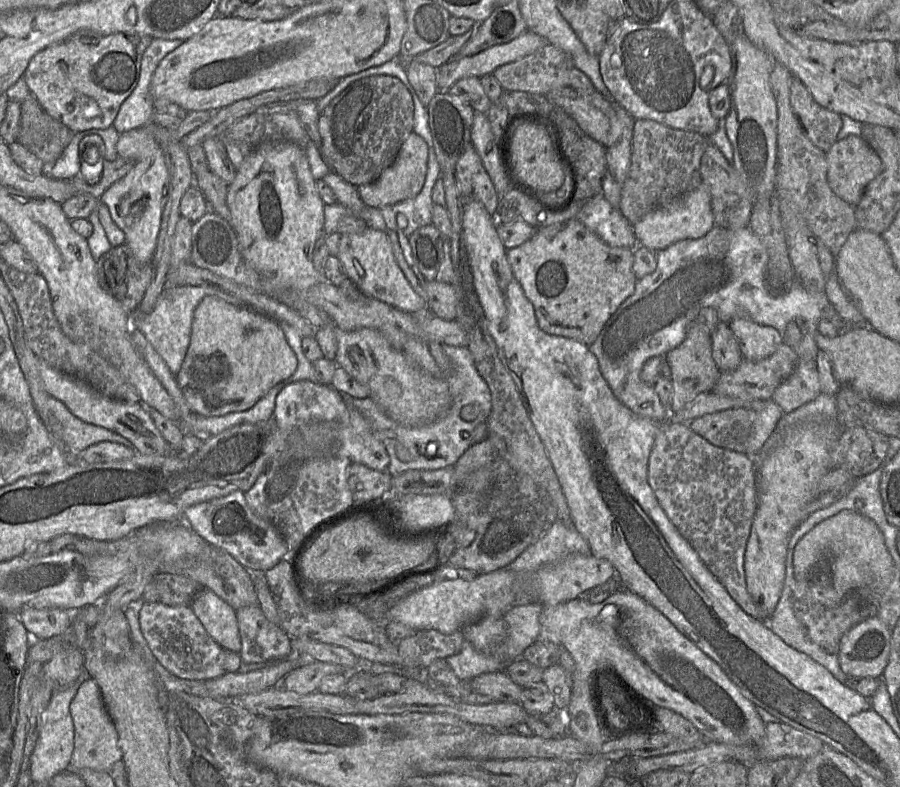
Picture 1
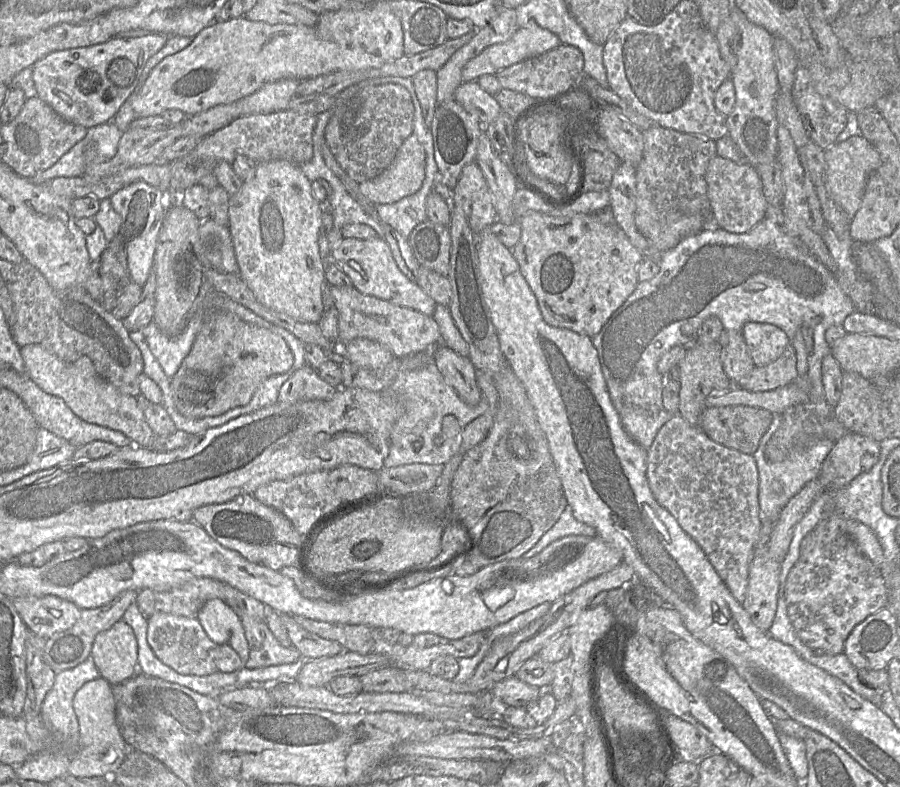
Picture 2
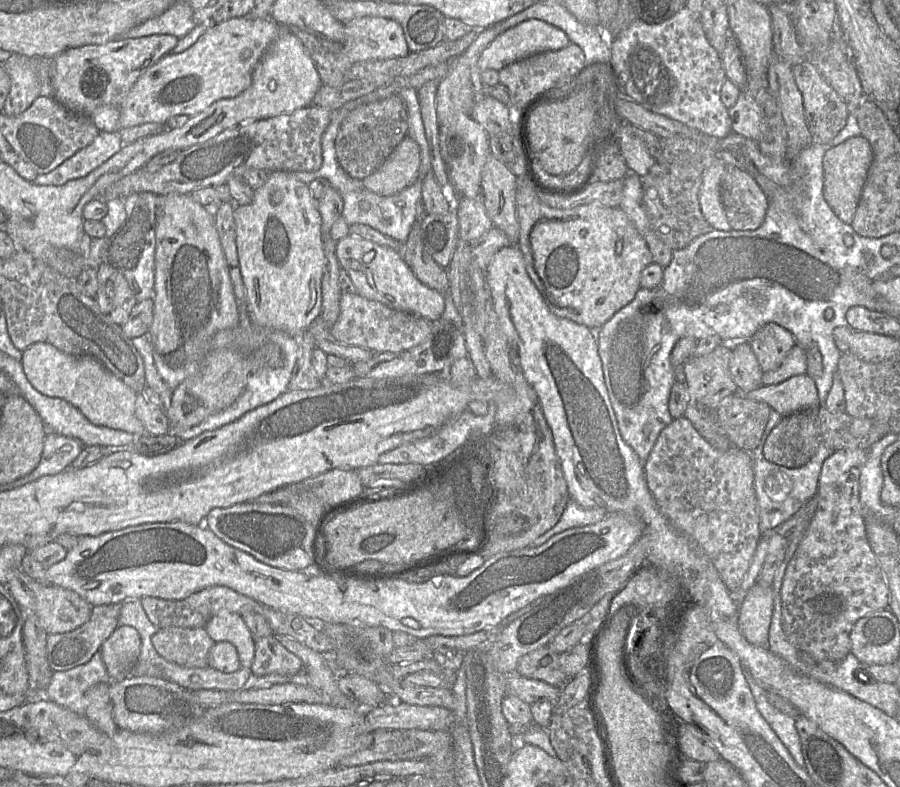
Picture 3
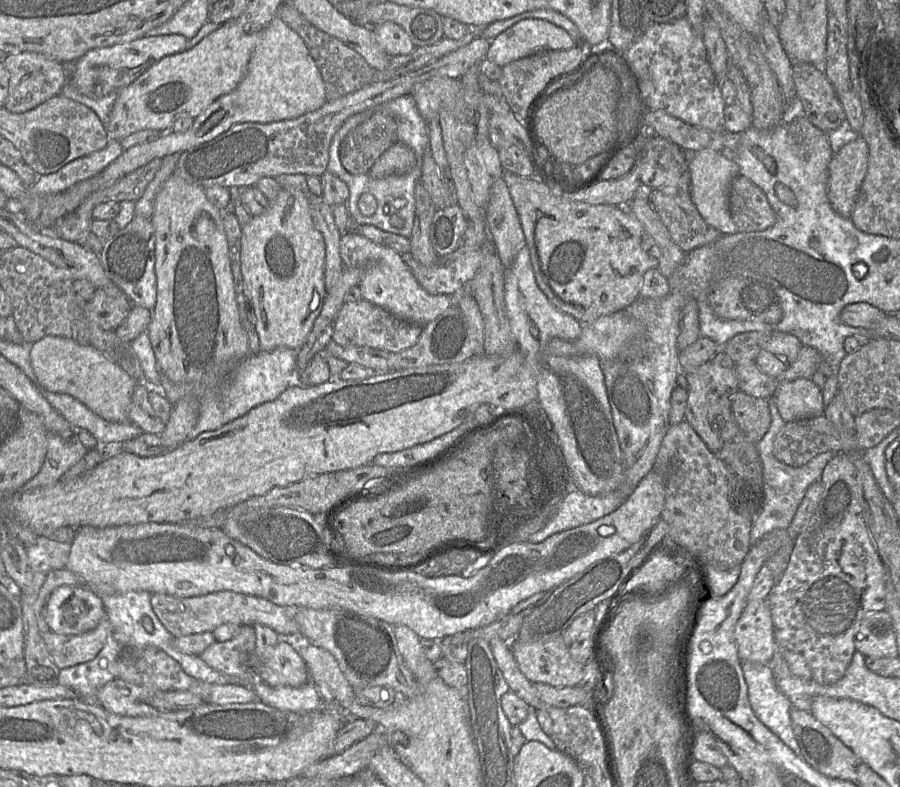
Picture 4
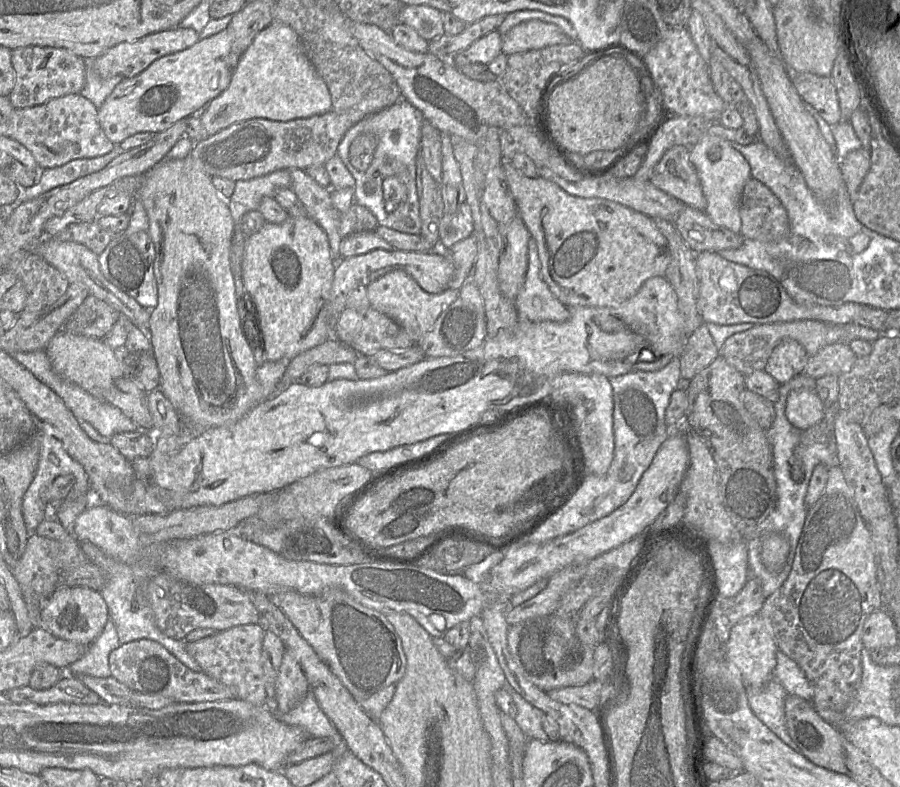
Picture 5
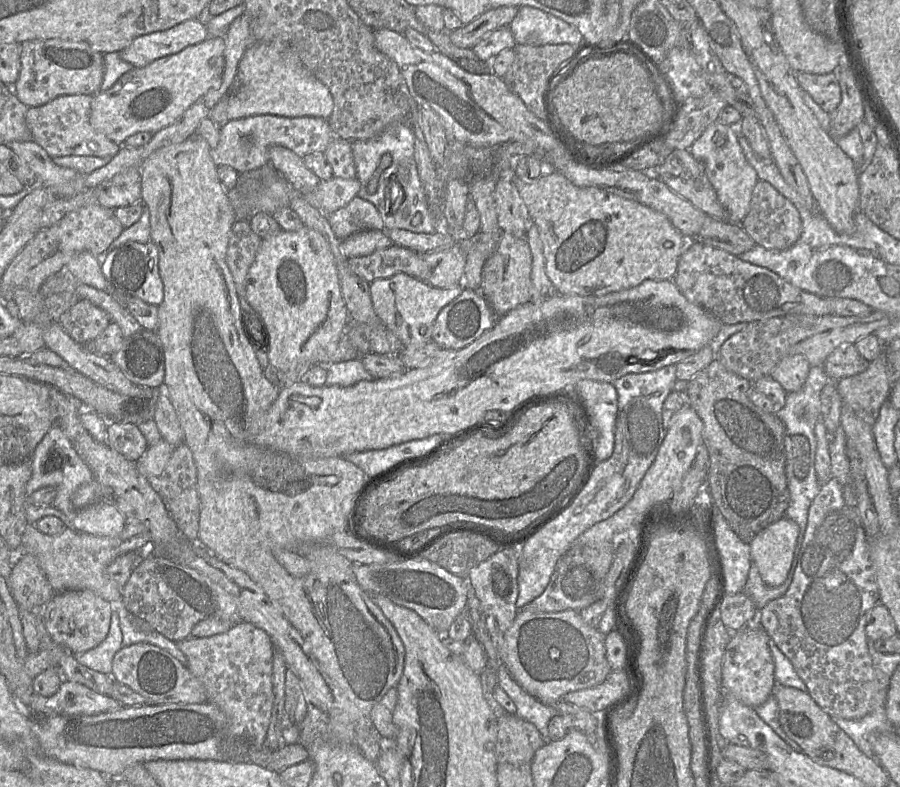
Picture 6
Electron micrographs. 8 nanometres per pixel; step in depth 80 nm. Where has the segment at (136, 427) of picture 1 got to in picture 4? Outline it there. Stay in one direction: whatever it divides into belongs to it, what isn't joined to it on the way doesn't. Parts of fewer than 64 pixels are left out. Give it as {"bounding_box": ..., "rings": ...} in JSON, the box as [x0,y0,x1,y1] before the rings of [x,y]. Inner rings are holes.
{"bounding_box":[30,335,137,421],"rings":[[[48,335],[31,344],[30,360],[38,383],[45,390],[69,394],[107,421],[130,421],[128,410],[137,382],[99,350]]]}

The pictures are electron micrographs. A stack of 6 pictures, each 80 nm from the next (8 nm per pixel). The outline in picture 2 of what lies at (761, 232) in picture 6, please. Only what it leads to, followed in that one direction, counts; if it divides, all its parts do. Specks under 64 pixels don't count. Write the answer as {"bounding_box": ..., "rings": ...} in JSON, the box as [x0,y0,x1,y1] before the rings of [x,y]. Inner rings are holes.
{"bounding_box":[706,156,767,233],"rings":[[[714,156],[706,168],[707,197],[713,223],[731,233],[745,233],[766,216],[767,202],[762,180],[756,169],[747,163],[734,163],[730,159]]]}

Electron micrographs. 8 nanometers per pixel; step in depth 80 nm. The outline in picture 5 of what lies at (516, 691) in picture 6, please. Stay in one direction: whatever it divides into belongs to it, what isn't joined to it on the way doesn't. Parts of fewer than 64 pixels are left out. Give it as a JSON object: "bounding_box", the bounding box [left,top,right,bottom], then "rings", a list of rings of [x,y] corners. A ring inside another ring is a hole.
{"bounding_box":[505,682,550,742],"rings":[[[507,682],[505,689],[513,698],[517,706],[516,723],[525,736],[529,739],[536,739],[542,742],[550,742],[548,735],[542,727],[542,718],[545,713],[527,702],[519,693],[517,693]]]}

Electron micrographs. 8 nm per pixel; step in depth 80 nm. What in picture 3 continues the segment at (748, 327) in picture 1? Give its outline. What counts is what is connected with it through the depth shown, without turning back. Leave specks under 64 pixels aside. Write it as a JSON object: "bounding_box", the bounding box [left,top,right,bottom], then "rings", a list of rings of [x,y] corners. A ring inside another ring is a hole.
{"bounding_box":[748,323,796,372],"rings":[[[775,323],[760,328],[748,342],[763,372],[778,368],[796,345],[793,335]]]}

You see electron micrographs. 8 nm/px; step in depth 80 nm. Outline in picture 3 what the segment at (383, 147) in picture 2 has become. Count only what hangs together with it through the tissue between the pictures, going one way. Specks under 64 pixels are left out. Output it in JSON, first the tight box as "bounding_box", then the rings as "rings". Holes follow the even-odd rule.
{"bounding_box":[335,93,408,180],"rings":[[[398,93],[380,101],[360,105],[342,121],[335,150],[341,167],[353,178],[363,180],[379,169],[397,145],[407,136],[408,111]]]}

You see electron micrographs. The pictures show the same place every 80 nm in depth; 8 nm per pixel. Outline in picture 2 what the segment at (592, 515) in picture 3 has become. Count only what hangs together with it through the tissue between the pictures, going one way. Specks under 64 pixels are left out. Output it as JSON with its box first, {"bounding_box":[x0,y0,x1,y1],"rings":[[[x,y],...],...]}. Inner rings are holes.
{"bounding_box":[524,505,596,559],"rings":[[[567,505],[557,522],[538,540],[538,542],[524,555],[525,559],[539,554],[552,542],[569,535],[596,536],[596,530],[583,522],[578,521]]]}

